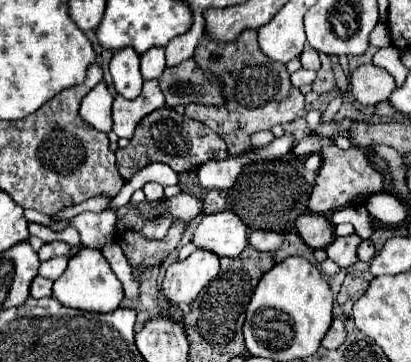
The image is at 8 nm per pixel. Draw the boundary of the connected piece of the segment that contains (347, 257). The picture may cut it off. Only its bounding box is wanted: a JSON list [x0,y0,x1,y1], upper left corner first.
[325,234,361,268]

